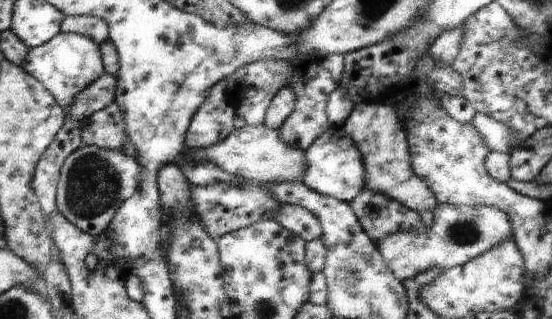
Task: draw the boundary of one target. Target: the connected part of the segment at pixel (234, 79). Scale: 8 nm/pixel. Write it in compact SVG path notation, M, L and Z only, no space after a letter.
M264 59L251 62L242 69L235 70L226 78L227 100L234 107L235 114L244 118L246 125L261 125L265 122L265 114L272 98L278 90L286 87L293 75L290 61L282 59Z

